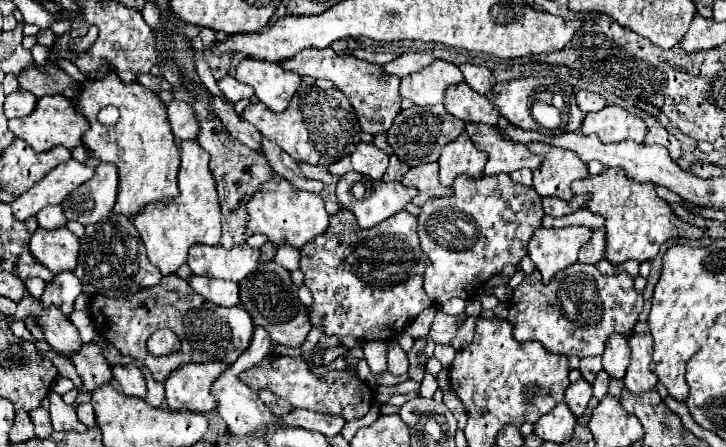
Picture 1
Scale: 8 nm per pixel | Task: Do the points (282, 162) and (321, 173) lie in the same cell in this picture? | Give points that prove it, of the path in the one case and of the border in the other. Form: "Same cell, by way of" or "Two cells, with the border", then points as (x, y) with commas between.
Two cells, with the border (299, 163), (299, 168), (301, 169), (302, 175), (305, 175), (307, 178), (310, 178), (311, 180), (322, 182), (324, 185)

